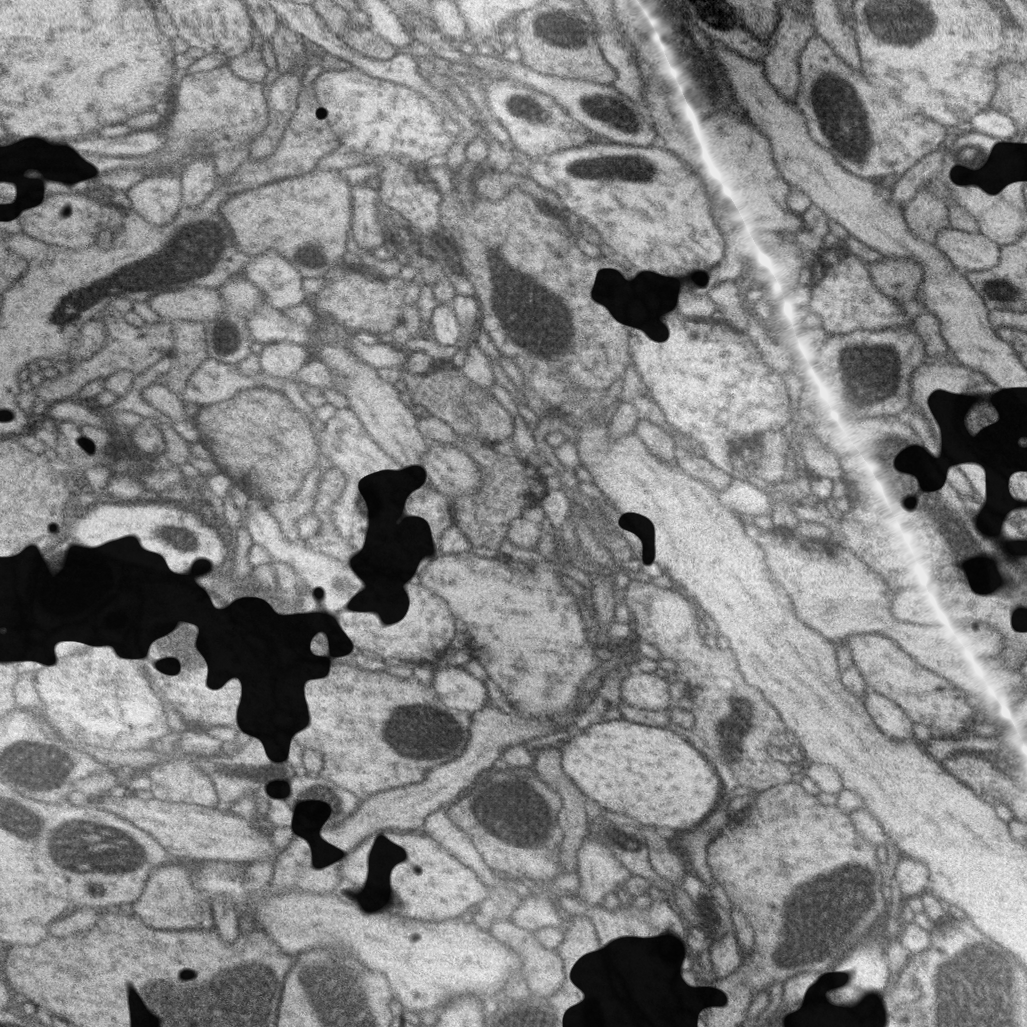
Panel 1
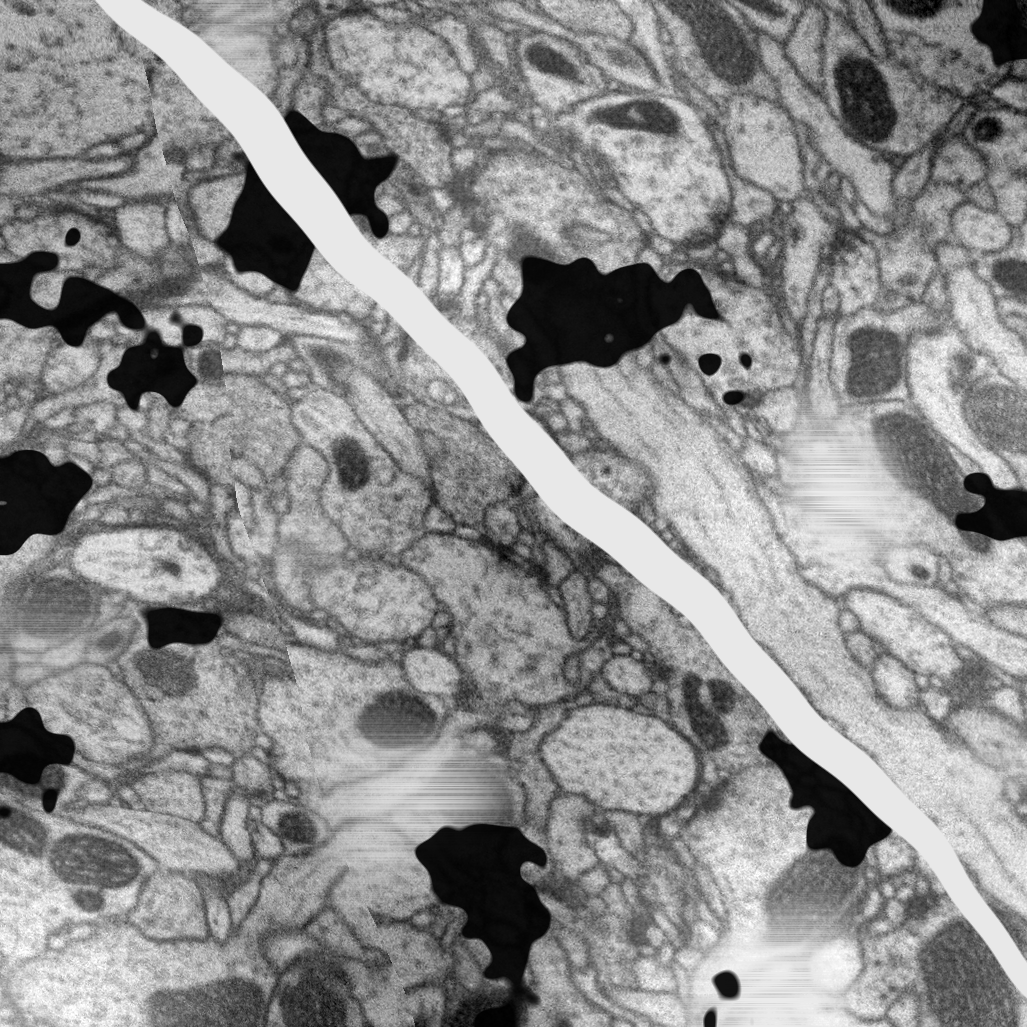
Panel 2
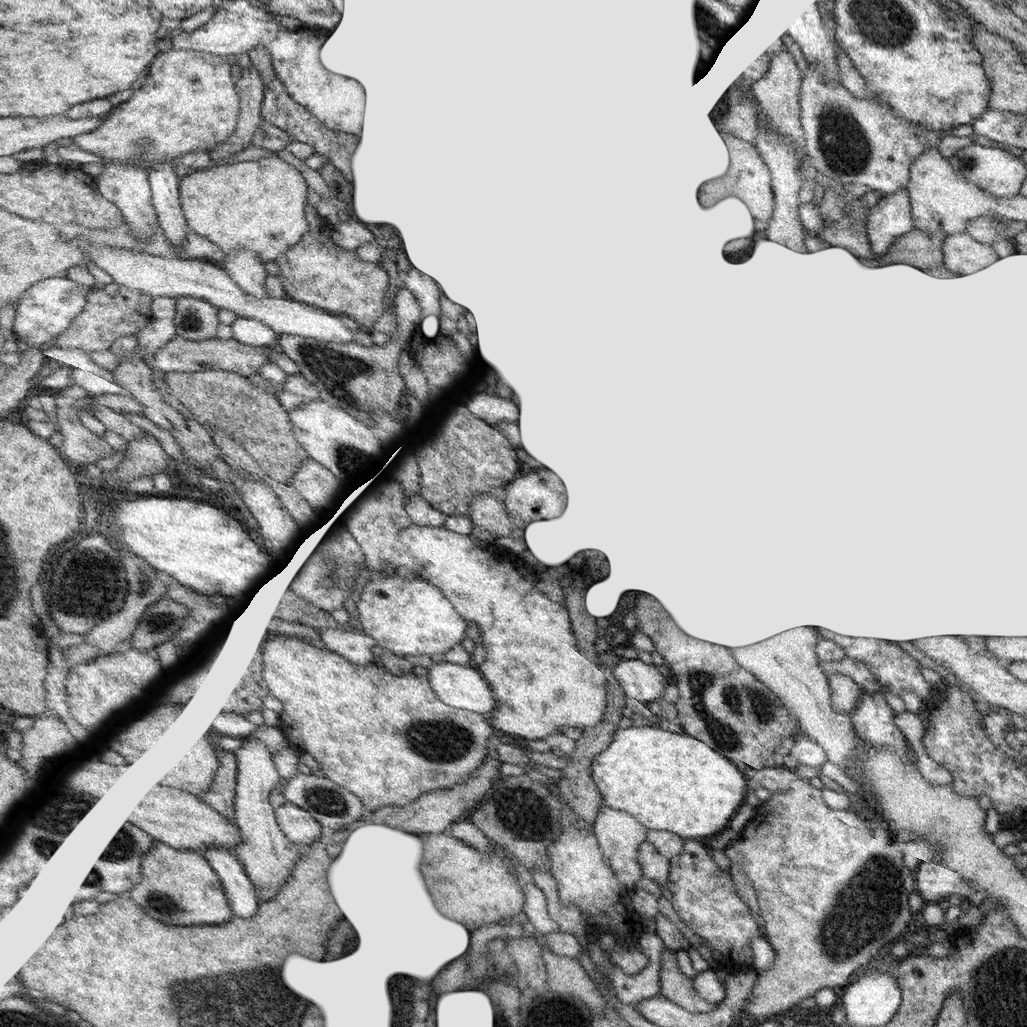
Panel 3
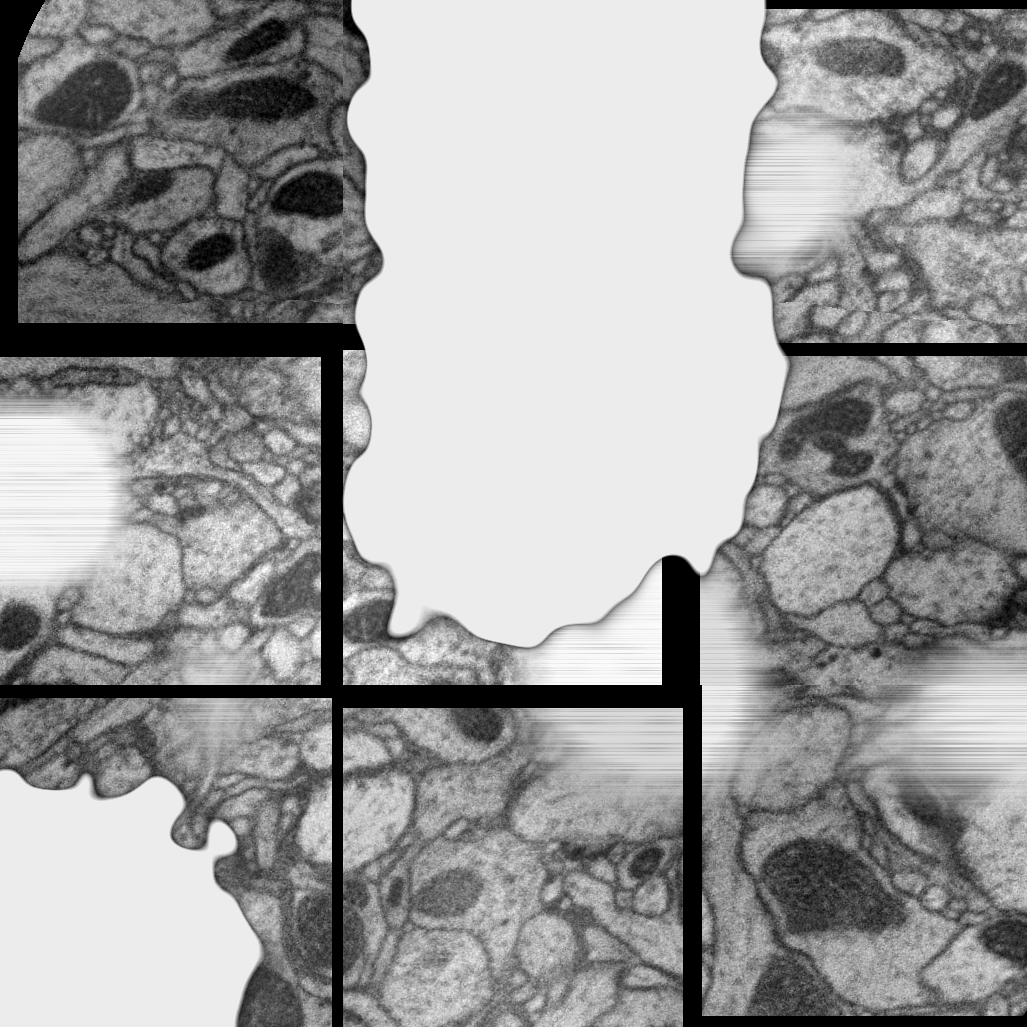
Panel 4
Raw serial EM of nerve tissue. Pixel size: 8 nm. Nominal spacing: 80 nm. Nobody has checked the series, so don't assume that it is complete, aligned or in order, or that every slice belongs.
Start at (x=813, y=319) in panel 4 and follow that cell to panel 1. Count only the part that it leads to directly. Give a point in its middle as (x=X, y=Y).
(x=928, y=699)

